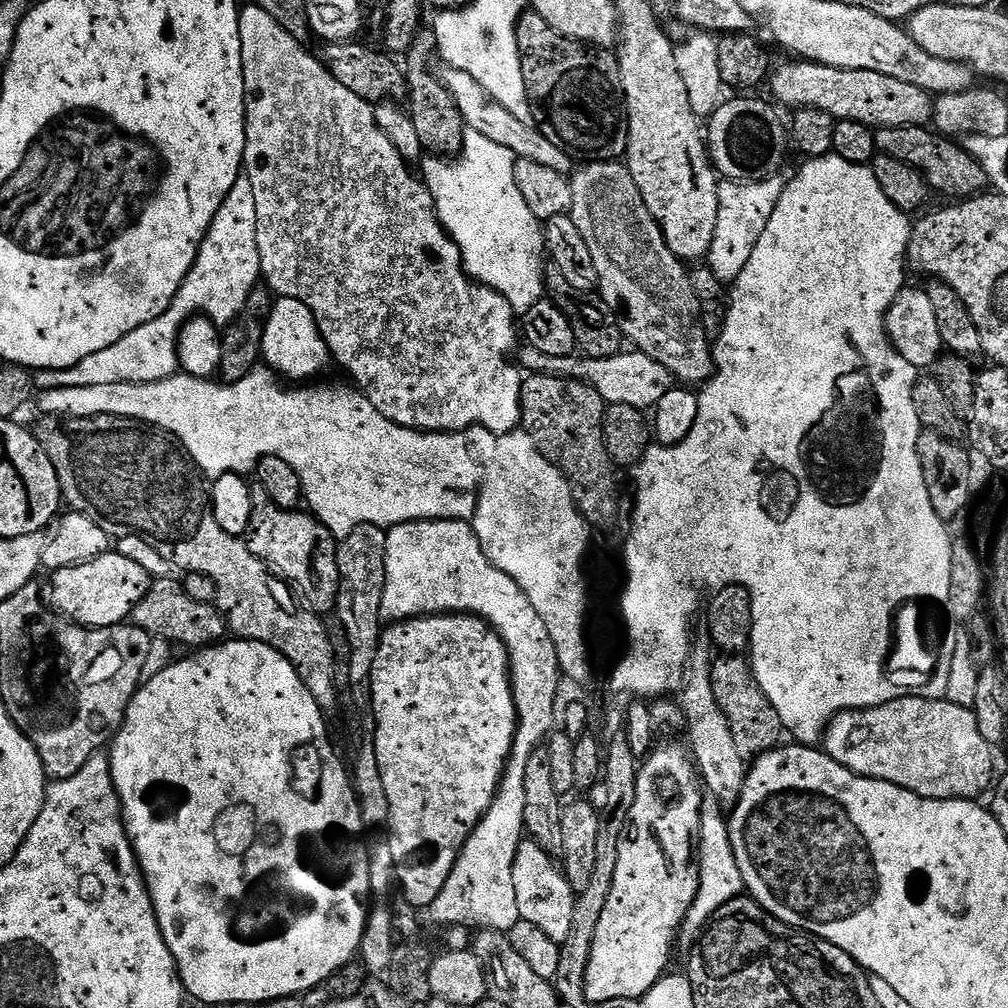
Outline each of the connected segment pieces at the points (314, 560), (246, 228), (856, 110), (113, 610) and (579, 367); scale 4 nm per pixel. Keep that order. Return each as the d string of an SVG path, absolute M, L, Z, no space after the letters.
M253 487L252 517L248 523L246 543L250 554L263 560L285 581L293 582L297 579L295 587L304 591L305 598L313 604L309 605L317 613L328 614L335 609L336 595L340 593L340 575L336 561L338 540L315 516L304 510L279 508L264 488Z
M240 175L230 186L230 194L218 206L214 218L210 222L208 232L192 263L192 269L186 274L178 294L173 298L171 306L158 318L149 324L138 326L138 330L130 330L130 334L123 336L114 346L106 346L106 350L98 350L98 354L90 354L90 358L82 358L69 368L41 368L35 373L34 384L40 392L58 390L59 388L73 388L74 386L114 386L115 384L149 384L165 380L177 375L180 359L176 343L180 337L180 330L186 321L194 316L207 316L217 326L227 326L243 313L248 305L248 298L261 279L260 255L258 254L258 209L254 203L254 190L250 187L250 178Z
M792 58L789 61L789 64L777 63L770 73L773 96L771 99L777 105L785 104L789 110L817 108L830 114L833 121L862 122L873 130L877 128L919 128L932 124L933 93L922 90L918 86L910 86L910 82L901 82L898 78L890 78L890 74L878 74L874 70L835 68L825 64L814 64L811 60L803 58Z
M115 550L95 556L85 564L72 564L69 568L55 569L51 576L51 607L73 624L83 624L85 628L109 628L125 623L138 602L146 598L154 583L153 577L146 570L142 570L138 562L122 558L122 554Z
M524 346L519 349L518 363L525 373L543 374L546 376L567 376L570 380L583 380L604 399L605 405L621 404L634 406L641 410L655 409L657 402L674 386L674 378L662 362L654 362L654 358L645 352L622 350L617 356L610 358L585 358L580 354L570 356L551 356L542 354L542 350Z

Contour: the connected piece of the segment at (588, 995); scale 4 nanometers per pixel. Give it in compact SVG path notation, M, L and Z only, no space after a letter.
M664 742L661 744L664 744L661 746L653 747L652 751L648 753L647 756L643 757L642 763L639 765L639 772L637 774L637 793L635 795L635 801L634 806L630 809L630 814L628 821L625 824L625 829L622 830L621 834L621 841L618 842L618 866L614 873L614 882L613 886L610 889L610 896L606 899L606 906L605 910L602 911L602 916L600 917L598 921L597 930L594 931L594 938L593 938L593 945L590 946L590 956L589 956L589 965L586 966L586 972L585 972L585 998L587 1000L587 1003L592 1006L598 1006L602 1002L610 1002L611 1000L640 1000L641 998L648 995L648 991L653 988L654 985L660 981L660 977L665 975L666 969L664 968L668 964L668 955L671 954L672 948L674 952L674 945L677 943L678 937L680 935L680 925L684 923L684 919L686 918L686 914L690 910L690 906L694 902L694 898L698 894L698 882L700 881L700 869L698 867L697 861L693 859L694 856L694 841L699 837L700 834L700 807L702 806L702 802L705 798L705 793L702 791L702 784L701 781L698 779L698 771L697 767L693 761L693 757L690 755L689 749L685 747L685 745L682 743L676 744L680 742Z

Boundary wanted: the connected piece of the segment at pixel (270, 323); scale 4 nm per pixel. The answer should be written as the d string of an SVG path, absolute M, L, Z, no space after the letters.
M285 296L273 303L272 311L264 320L264 337L260 350L263 363L285 381L292 380L288 382L315 381L315 376L330 364L330 353L318 330L314 314L302 302Z

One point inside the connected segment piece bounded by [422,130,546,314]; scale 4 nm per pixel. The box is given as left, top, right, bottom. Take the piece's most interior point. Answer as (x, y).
(501, 241)

